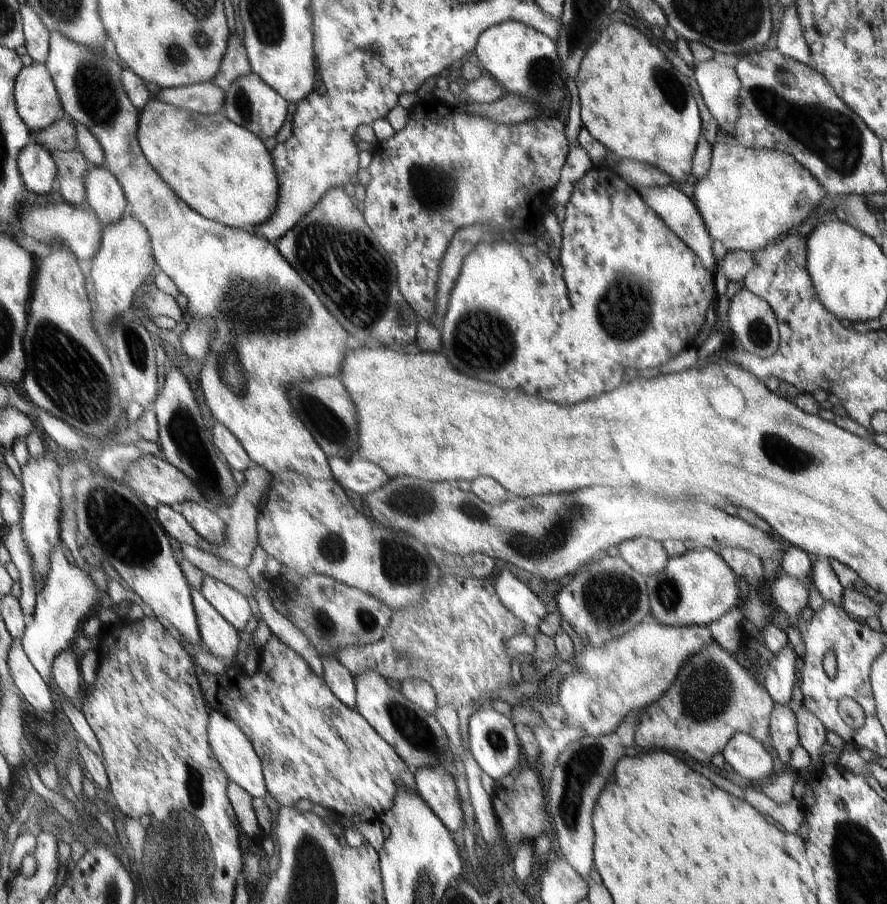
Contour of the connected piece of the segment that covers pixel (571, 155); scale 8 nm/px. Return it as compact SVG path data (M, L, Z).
M579 143L570 146L564 166L561 170L560 185L549 192L549 197L558 197L559 199L559 218L563 218L564 207L570 202L574 185L580 180L586 172L593 167L592 160L588 152L580 146Z

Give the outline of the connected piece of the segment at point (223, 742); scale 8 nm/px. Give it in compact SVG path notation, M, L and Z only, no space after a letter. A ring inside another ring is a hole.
M209 706L207 711L209 716L207 727L209 744L216 760L222 766L224 772L226 772L227 779L229 781L232 780L232 782L247 790L252 798L264 798L268 794L268 790L263 777L263 768L251 741L248 740L237 724L227 716L224 716L222 712L218 712Z

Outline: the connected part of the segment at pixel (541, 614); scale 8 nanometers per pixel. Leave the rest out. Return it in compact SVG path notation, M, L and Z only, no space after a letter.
M510 570L497 572L490 580L500 602L524 624L539 626L546 618L546 606L523 581L520 581Z

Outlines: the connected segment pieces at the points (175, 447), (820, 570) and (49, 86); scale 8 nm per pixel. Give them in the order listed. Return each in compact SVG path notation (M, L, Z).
M172 367L166 375L164 388L156 398L153 412L157 418L159 444L164 460L190 478L210 506L230 507L239 485L232 476L231 468L220 458L220 452L212 442L212 433L204 427L204 418L200 415L190 385L178 368Z
M818 557L812 564L810 579L820 592L824 602L832 602L842 608L843 586L838 582L834 570L830 568L830 560L826 557Z
M45 64L23 66L14 83L16 110L32 132L42 132L64 119L66 112Z

